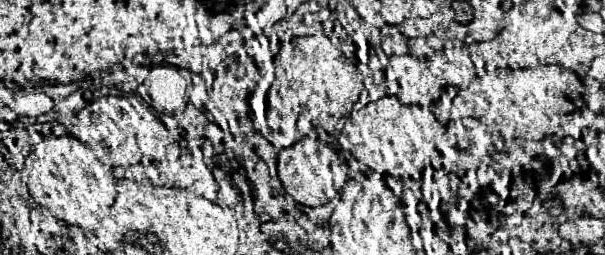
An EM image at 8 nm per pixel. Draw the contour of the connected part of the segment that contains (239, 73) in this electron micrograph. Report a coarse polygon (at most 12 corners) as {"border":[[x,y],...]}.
{"border":[[254,62],[217,71],[205,107],[233,137],[253,132]]}

